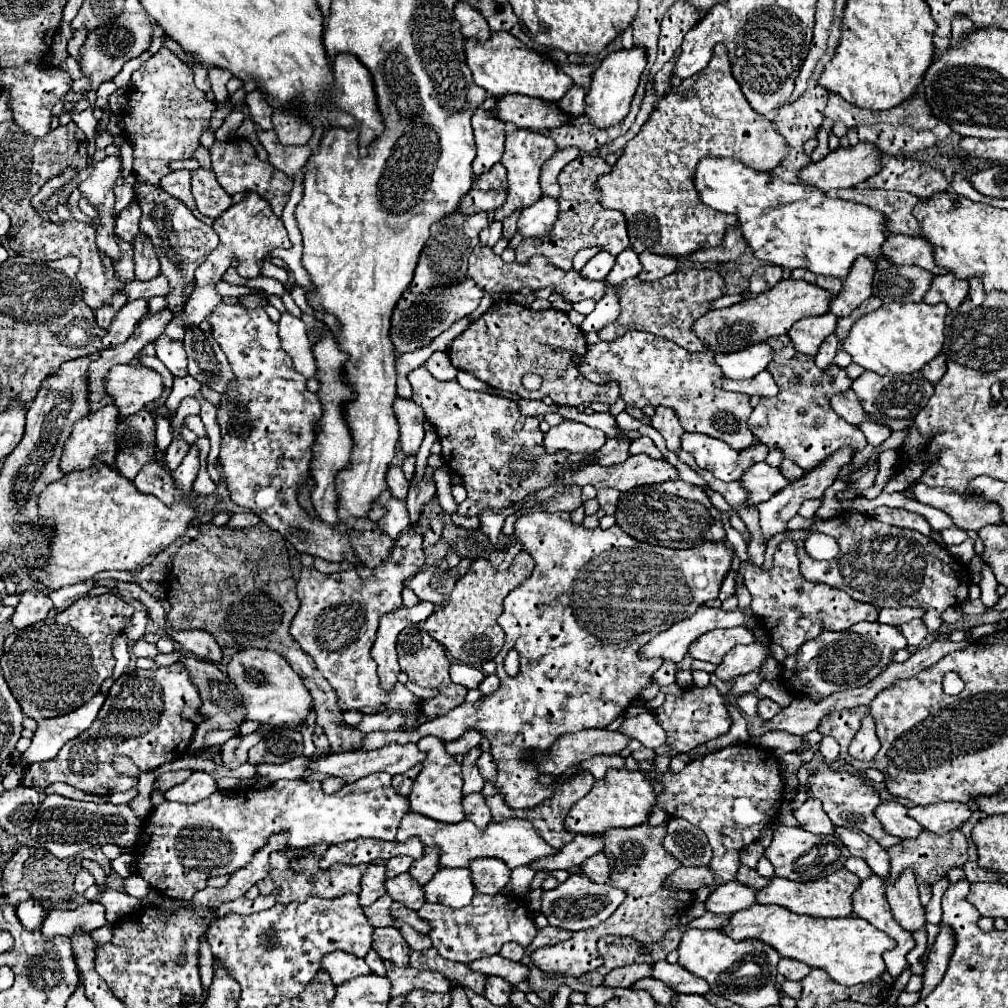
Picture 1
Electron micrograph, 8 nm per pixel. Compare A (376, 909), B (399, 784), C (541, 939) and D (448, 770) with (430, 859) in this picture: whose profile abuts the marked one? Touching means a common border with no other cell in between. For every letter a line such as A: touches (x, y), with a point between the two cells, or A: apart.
A: apart
B: apart
C: apart
D: apart

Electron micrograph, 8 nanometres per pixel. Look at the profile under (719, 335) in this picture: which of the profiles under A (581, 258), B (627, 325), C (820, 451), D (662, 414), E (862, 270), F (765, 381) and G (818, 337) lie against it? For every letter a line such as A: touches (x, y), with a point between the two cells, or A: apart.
A: apart
B: touches (696, 332)
C: touches (776, 336)
D: apart
E: touches (831, 302)
F: apart
G: touches (806, 317)

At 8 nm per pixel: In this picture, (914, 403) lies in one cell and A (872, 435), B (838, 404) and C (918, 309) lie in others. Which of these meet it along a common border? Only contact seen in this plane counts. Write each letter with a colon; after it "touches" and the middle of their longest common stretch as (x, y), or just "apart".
A: touches (882, 425)
B: touches (861, 404)
C: touches (888, 373)

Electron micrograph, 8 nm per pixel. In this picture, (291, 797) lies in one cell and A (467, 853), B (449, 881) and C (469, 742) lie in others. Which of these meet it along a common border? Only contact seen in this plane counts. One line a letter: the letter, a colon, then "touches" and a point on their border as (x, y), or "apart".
A: touches (399, 822)
B: apart
C: apart

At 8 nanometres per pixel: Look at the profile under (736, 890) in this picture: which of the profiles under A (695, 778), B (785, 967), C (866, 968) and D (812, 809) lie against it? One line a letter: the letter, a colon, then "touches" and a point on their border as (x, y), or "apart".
A: touches (717, 887)
B: apart
C: touches (743, 909)
D: apart

